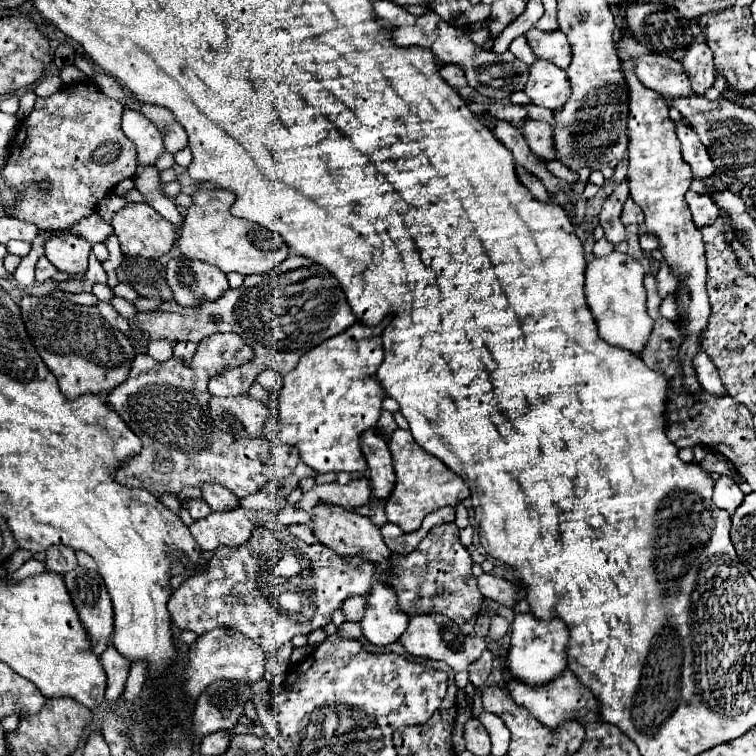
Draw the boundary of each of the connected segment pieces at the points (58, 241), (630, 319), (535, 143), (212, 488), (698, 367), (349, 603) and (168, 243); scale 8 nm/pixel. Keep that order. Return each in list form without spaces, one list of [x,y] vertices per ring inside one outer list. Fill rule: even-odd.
[[[62,234],[46,242],[44,256],[66,274],[84,274],[88,270],[88,254],[90,254],[90,242],[76,238],[72,234]]]
[[[614,250],[608,256],[594,258],[586,270],[586,298],[596,318],[600,336],[612,346],[640,354],[650,338],[654,320],[646,312],[646,288],[642,284],[644,268],[638,260]]]
[[[526,120],[522,132],[534,154],[538,154],[544,160],[554,160],[554,146],[552,146],[554,128],[550,124],[538,120]]]
[[[204,484],[204,486],[202,486],[202,494],[204,494],[206,504],[208,504],[214,512],[228,512],[228,510],[240,508],[240,506],[238,506],[240,500],[238,500],[230,490],[222,488],[220,484]]]
[[[700,350],[696,356],[694,356],[694,370],[696,370],[696,378],[698,382],[702,384],[702,388],[710,394],[722,394],[724,392],[724,386],[718,378],[718,368],[714,366],[714,362],[710,360],[710,356]]]
[[[350,596],[344,600],[344,606],[342,606],[346,620],[352,620],[352,622],[362,620],[364,608],[366,608],[366,596]]]
[[[128,204],[122,210],[118,210],[112,218],[114,234],[120,242],[120,248],[126,256],[142,256],[142,258],[160,258],[172,250],[176,244],[176,226],[170,224],[166,218],[162,218],[154,208],[148,204]]]

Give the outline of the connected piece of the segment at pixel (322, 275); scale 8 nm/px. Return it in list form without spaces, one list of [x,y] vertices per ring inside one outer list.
[[[292,254],[272,272],[246,276],[240,288],[228,288],[218,300],[202,302],[198,306],[164,302],[154,312],[136,312],[136,316],[128,322],[132,332],[140,330],[140,334],[146,336],[146,344],[152,340],[186,340],[198,344],[202,338],[216,332],[234,332],[242,336],[242,340],[254,350],[254,360],[214,376],[208,390],[214,396],[244,396],[260,372],[270,368],[282,376],[296,368],[298,362],[280,362],[280,352],[288,352],[292,348],[296,352],[308,352],[324,340],[344,332],[356,322],[356,316],[348,306],[340,282],[324,266],[312,262],[310,258]]]

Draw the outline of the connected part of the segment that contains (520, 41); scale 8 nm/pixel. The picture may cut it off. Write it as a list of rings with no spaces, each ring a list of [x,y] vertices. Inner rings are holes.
[[[524,36],[516,38],[516,40],[510,44],[510,52],[512,52],[518,60],[522,60],[522,62],[526,62],[526,64],[534,64],[534,60],[538,60],[538,58],[534,56],[532,48],[528,46],[528,42],[526,42]]]

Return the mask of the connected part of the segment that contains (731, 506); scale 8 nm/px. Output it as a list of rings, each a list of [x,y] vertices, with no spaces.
[[[720,476],[720,480],[714,486],[714,504],[726,512],[734,512],[744,500],[742,490],[730,476]]]

